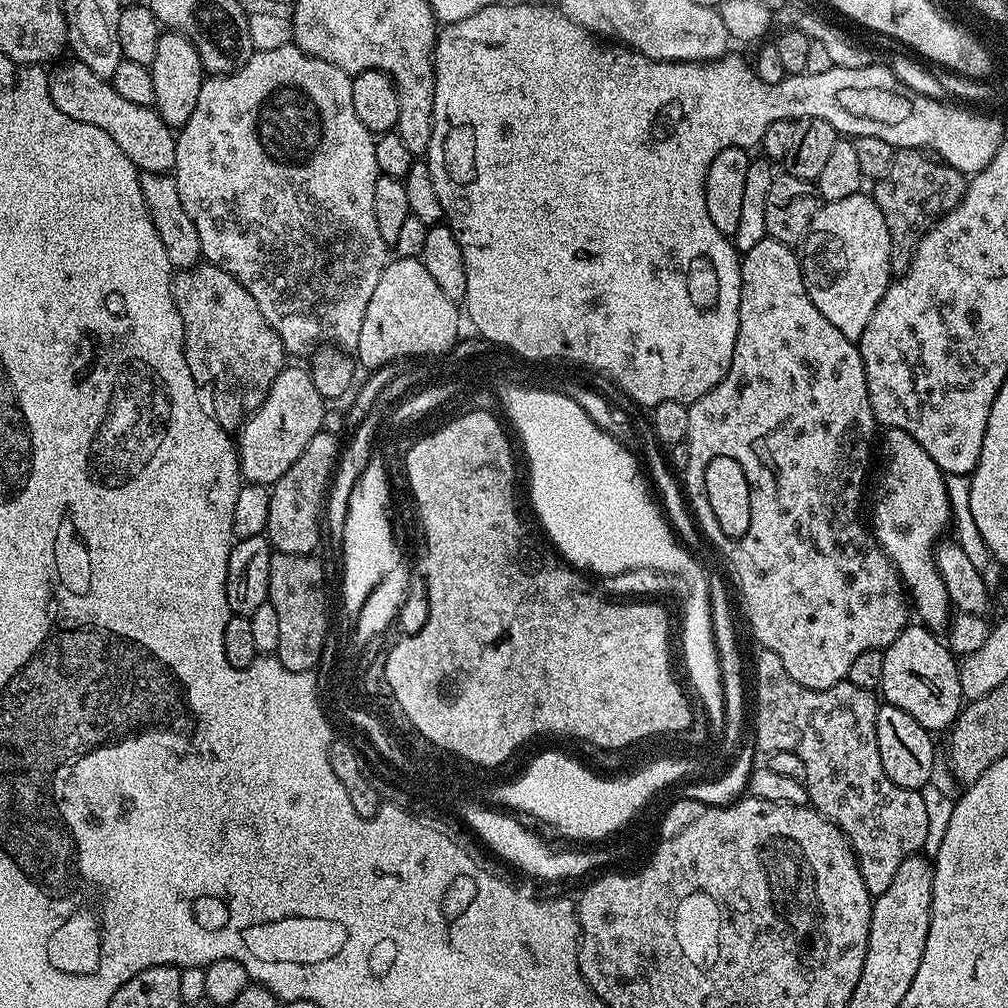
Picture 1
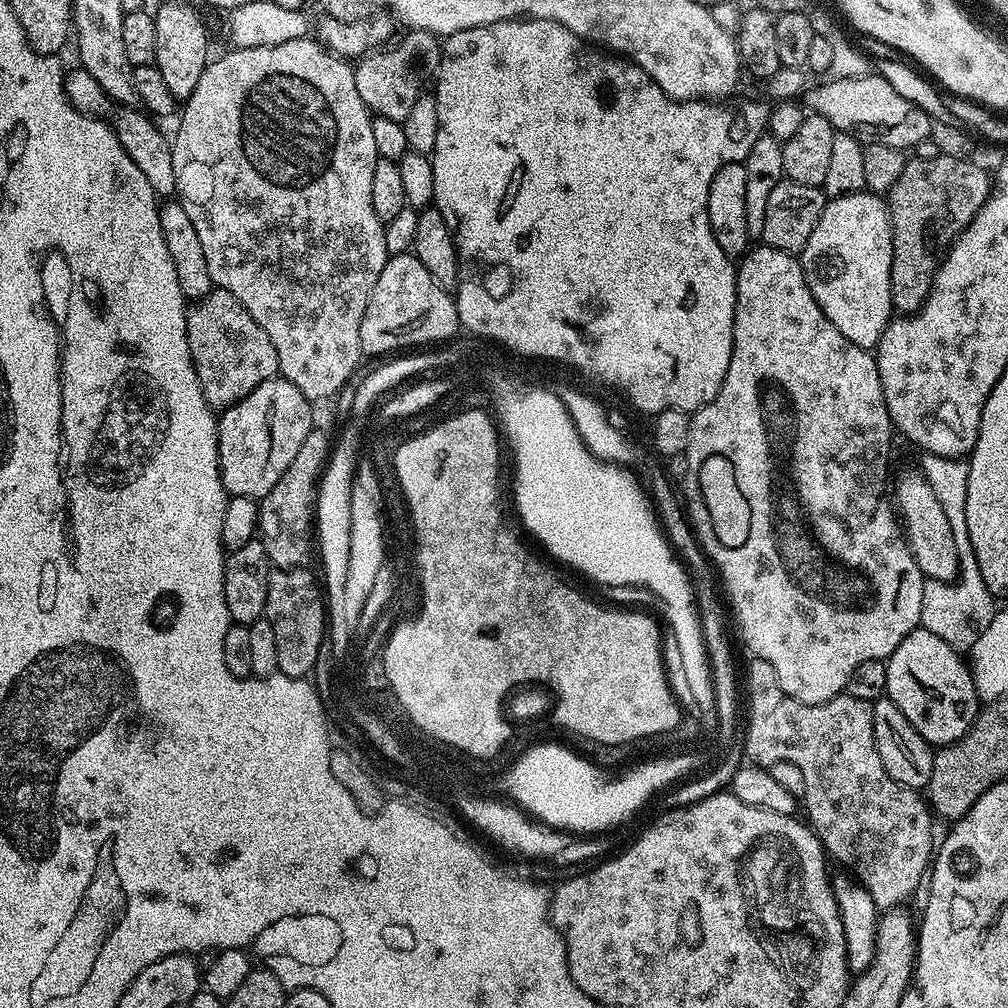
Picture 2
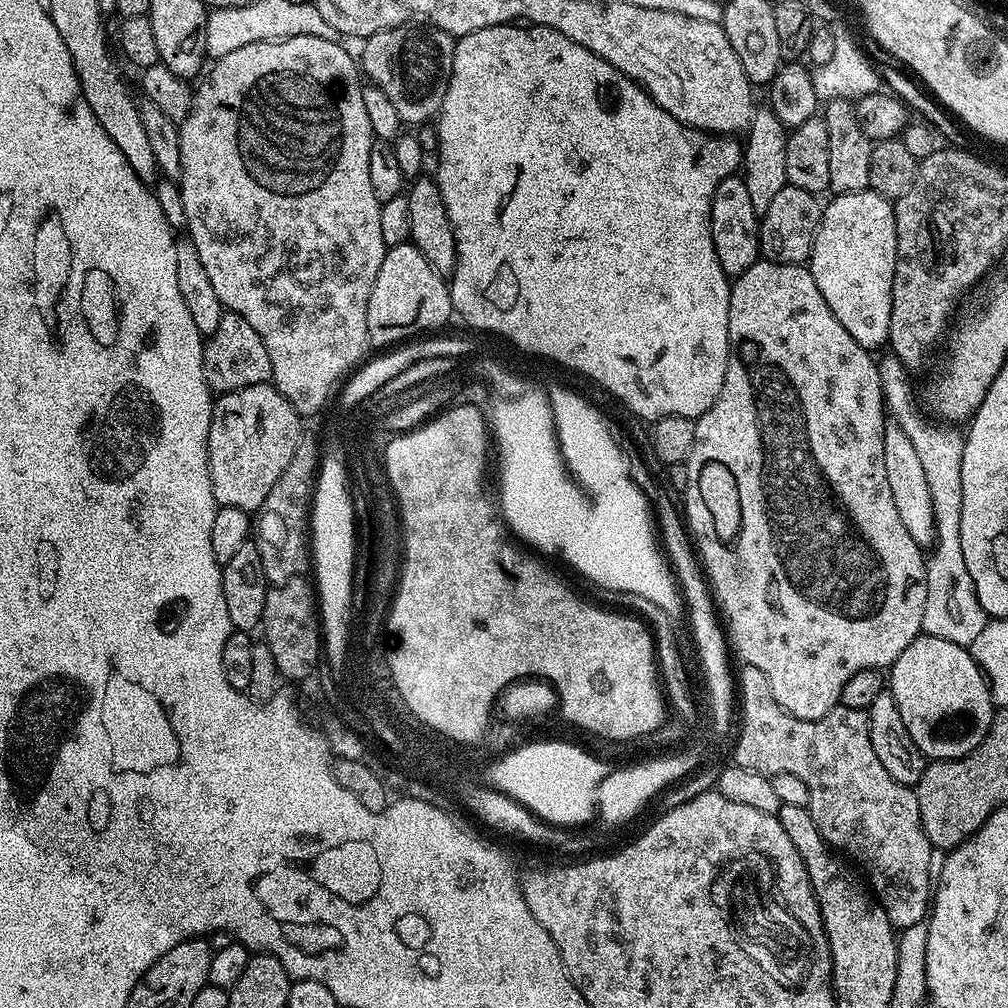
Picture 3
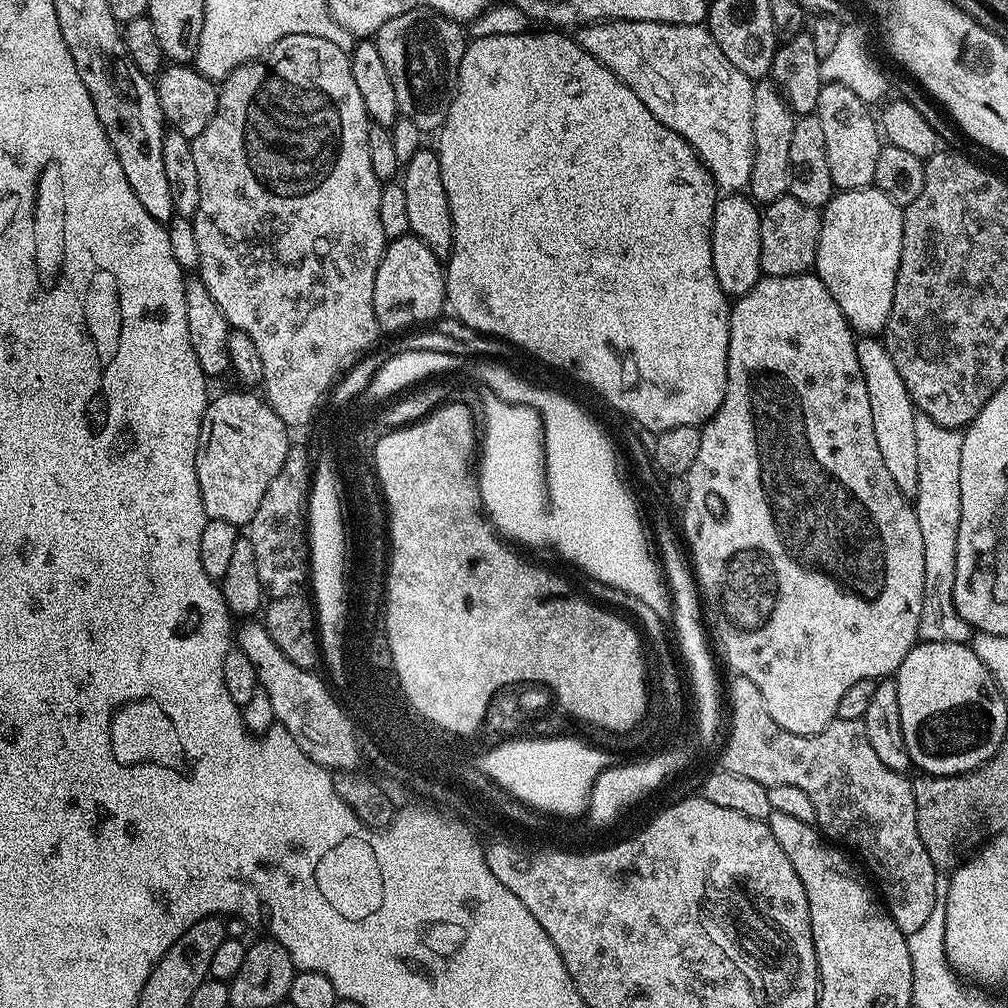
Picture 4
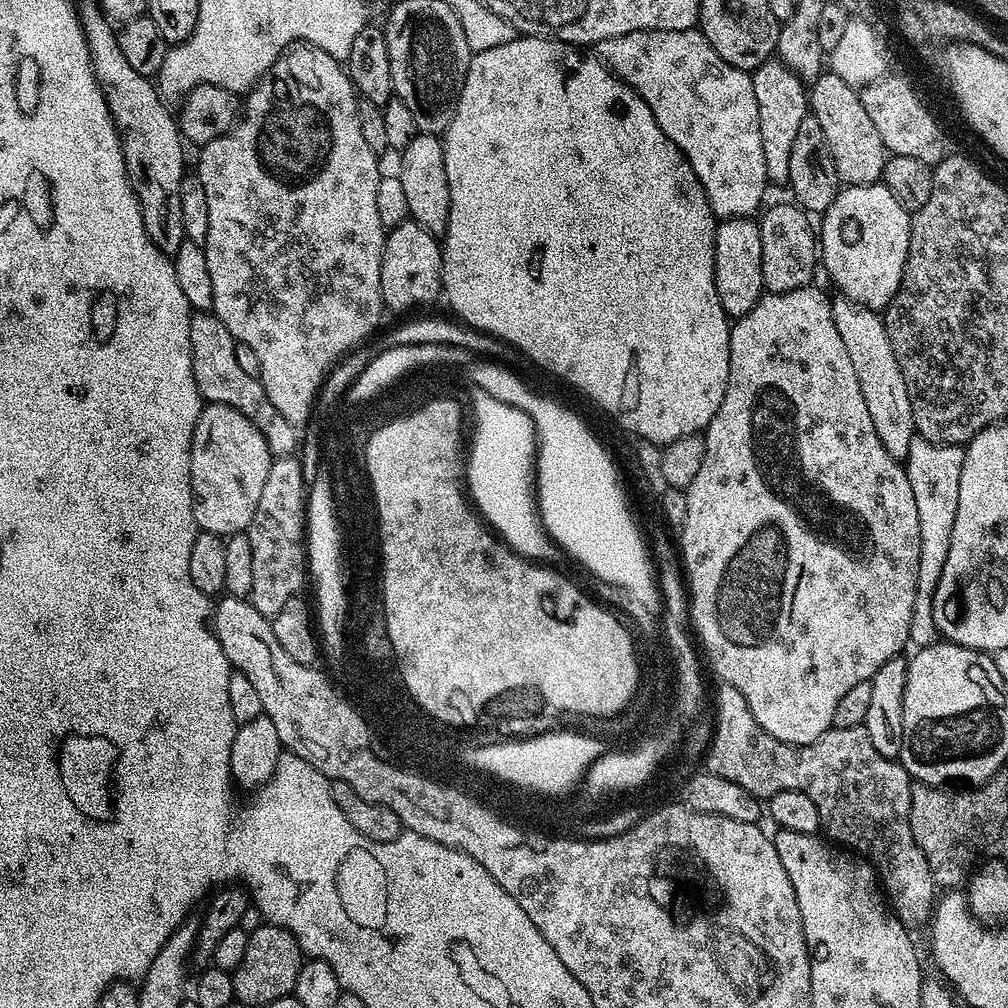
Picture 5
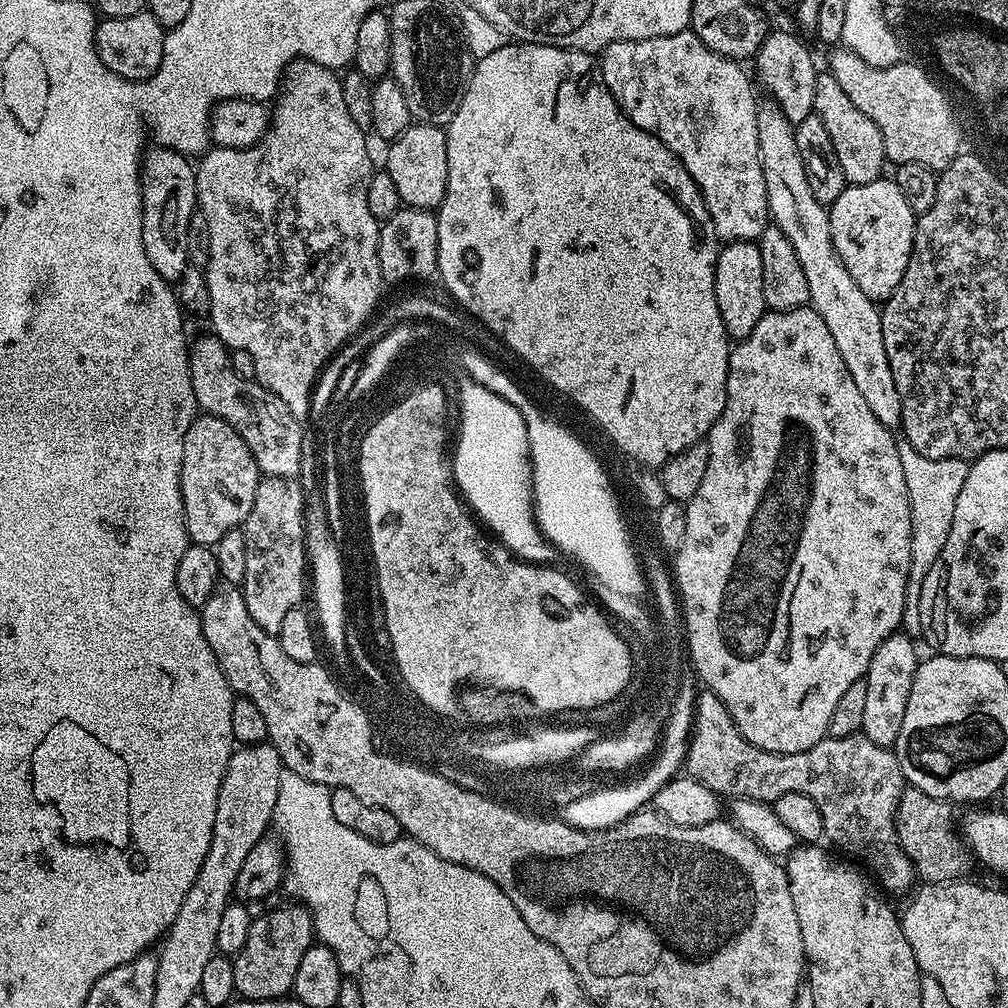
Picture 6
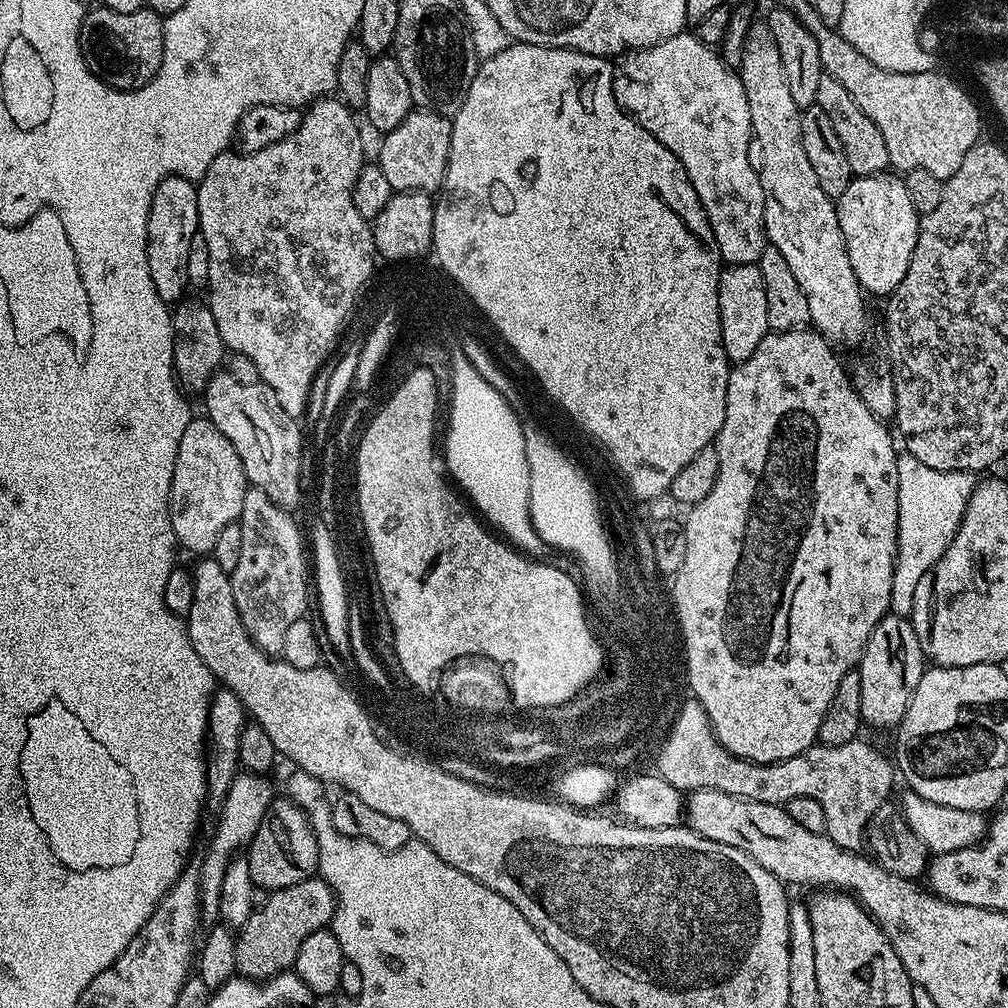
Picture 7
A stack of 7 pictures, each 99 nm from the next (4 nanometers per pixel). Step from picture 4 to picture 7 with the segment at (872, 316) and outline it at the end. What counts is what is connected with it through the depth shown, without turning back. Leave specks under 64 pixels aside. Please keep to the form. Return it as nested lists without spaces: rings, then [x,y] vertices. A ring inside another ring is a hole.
[[[896,174],[888,175],[855,177],[835,201],[838,226],[842,226],[842,238],[846,242],[846,254],[850,254],[850,266],[854,266],[854,274],[865,293],[872,295],[873,292],[883,298],[891,297],[898,282],[906,278],[920,229],[920,216],[914,210],[914,202],[910,202],[910,194],[906,194],[903,179]]]

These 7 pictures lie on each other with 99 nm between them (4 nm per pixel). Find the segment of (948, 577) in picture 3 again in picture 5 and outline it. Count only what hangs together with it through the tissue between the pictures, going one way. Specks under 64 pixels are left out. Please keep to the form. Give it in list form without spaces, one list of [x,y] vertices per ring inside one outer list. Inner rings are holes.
[[[913,435],[908,451],[908,459],[904,464],[904,472],[910,482],[910,490],[914,490],[914,503],[918,506],[918,526],[920,527],[920,561],[918,562],[918,586],[914,598],[914,610],[910,618],[909,641],[917,649],[929,648],[937,643],[938,633],[934,626],[932,599],[938,586],[938,578],[942,574],[942,566],[946,566],[946,550],[950,550],[950,530],[954,530],[954,514],[958,512],[958,482],[962,482],[962,462],[964,448],[958,444],[935,444]]]

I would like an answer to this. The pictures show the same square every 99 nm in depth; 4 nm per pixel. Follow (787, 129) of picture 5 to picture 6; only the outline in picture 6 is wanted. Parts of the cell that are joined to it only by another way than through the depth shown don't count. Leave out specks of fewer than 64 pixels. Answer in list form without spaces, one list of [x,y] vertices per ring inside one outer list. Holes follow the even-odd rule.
[[[769,31],[768,36],[762,42],[760,51],[754,57],[756,64],[755,75],[761,89],[765,88],[773,96],[775,107],[792,125],[807,116],[813,115],[814,86],[818,75],[818,67],[812,61],[812,52],[792,32]]]

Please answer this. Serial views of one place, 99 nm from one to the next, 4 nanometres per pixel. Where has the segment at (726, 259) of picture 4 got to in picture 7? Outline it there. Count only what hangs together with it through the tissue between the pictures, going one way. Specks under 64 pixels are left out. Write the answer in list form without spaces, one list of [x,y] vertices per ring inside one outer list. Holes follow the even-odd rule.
[[[759,263],[734,264],[721,271],[718,310],[722,326],[721,345],[733,365],[742,364],[754,354],[754,350],[758,350],[758,342],[762,342],[762,338],[770,331],[766,310],[766,282],[762,282]]]

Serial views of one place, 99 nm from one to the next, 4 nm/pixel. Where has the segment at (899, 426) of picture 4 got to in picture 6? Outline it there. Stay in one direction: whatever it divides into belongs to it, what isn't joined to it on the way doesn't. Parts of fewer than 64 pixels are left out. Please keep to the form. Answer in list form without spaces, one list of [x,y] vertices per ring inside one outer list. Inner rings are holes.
[[[775,106],[761,107],[756,117],[771,223],[780,228],[786,238],[790,238],[790,246],[794,246],[794,254],[798,254],[798,262],[810,286],[810,306],[830,329],[834,346],[838,346],[842,362],[846,362],[846,370],[850,370],[854,386],[858,386],[862,398],[866,398],[866,406],[870,406],[874,418],[878,418],[882,426],[899,429],[902,402],[898,402],[898,386],[894,386],[894,374],[890,374],[890,362],[886,362],[886,346],[882,342],[882,322],[877,301],[862,294],[858,282],[850,278],[850,270],[842,266],[842,258],[838,258],[834,250],[828,208],[820,204],[818,198],[814,198],[814,190],[810,190],[810,182],[806,182],[794,126]]]

